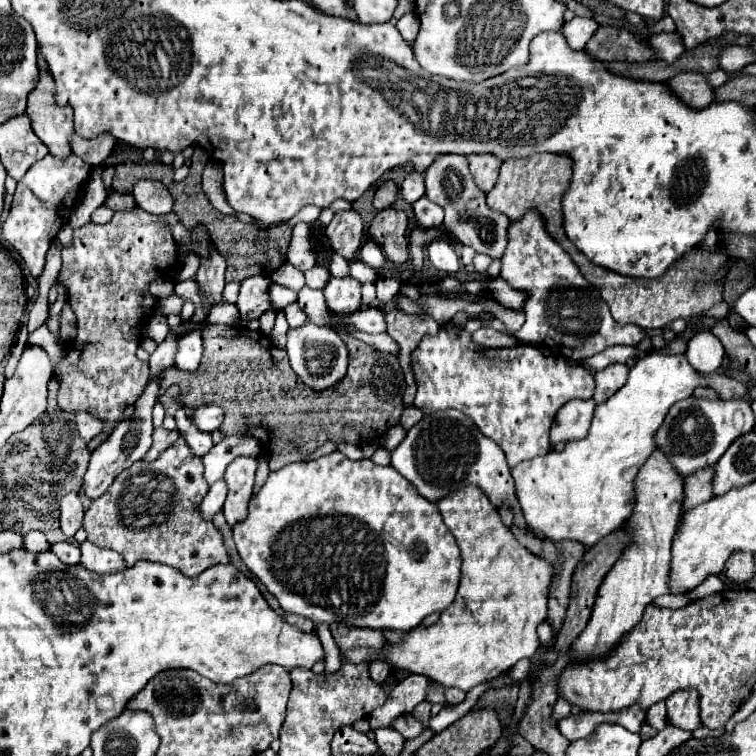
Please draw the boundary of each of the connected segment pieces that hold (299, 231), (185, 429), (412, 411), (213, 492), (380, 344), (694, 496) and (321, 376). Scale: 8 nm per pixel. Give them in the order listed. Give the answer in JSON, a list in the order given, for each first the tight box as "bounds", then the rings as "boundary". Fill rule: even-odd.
[{"bounds":[286,223,316,271],"boundary":[[[296,223],[294,229],[292,229],[292,239],[290,239],[288,251],[286,251],[286,261],[292,263],[300,271],[306,271],[306,269],[314,267],[314,263],[316,263],[308,235],[310,235],[308,225]]]},{"bounds":[174,407,214,457],"boundary":[[[182,407],[176,411],[174,419],[176,419],[176,423],[178,423],[178,431],[184,435],[186,443],[190,445],[190,449],[192,449],[192,453],[194,453],[196,457],[202,457],[202,453],[204,453],[206,449],[210,449],[210,445],[214,445],[210,433],[204,433],[204,431],[200,431],[198,427],[194,427],[194,425],[188,421],[188,417],[186,417],[186,413],[184,413]]]},{"bounds":[400,405,422,429],"boundary":[[[408,405],[408,407],[404,408],[402,419],[400,419],[400,425],[402,425],[404,429],[410,429],[410,427],[414,427],[420,419],[422,419],[422,411],[414,405]]]},{"bounds":[196,481,226,519],"boundary":[[[216,481],[210,487],[210,491],[204,495],[204,499],[196,505],[196,513],[202,519],[212,519],[218,511],[222,511],[224,497],[226,497],[226,483],[224,481]]]},{"bounds":[354,333,398,357],"boundary":[[[354,333],[354,337],[360,337],[360,341],[364,341],[366,345],[378,349],[378,351],[384,351],[384,353],[392,353],[398,357],[398,343],[388,335],[388,333],[378,333],[378,335],[364,335],[364,333]]]},{"bounds":[682,469,714,513],"boundary":[[[704,469],[704,471],[696,471],[694,475],[684,479],[684,501],[682,501],[682,513],[686,513],[688,509],[708,501],[714,493],[710,489],[710,481],[712,481],[712,469]]]},{"bounds":[286,321,348,389],"boundary":[[[306,321],[302,327],[288,329],[286,351],[288,351],[290,365],[296,371],[296,375],[302,379],[302,383],[306,383],[312,389],[326,389],[326,387],[338,383],[346,375],[348,351],[334,329],[318,327],[310,321]]]}]

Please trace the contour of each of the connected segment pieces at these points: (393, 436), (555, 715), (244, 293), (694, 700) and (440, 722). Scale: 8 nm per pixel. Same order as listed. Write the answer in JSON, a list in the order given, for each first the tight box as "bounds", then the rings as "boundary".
[{"bounds":[382,425,406,449],"boundary":[[[396,425],[396,427],[390,427],[388,431],[386,431],[386,435],[384,435],[384,439],[382,439],[382,447],[386,447],[386,449],[396,449],[400,443],[402,443],[402,439],[406,437],[406,431],[400,427],[400,425]]]},{"bounds":[552,695,572,721],"boundary":[[[560,695],[558,701],[556,701],[556,705],[554,705],[554,709],[552,709],[552,721],[564,719],[566,715],[570,715],[570,711],[572,711],[572,705]]]},{"bounds":[238,275,272,325],"boundary":[[[264,275],[248,277],[242,281],[240,295],[238,295],[242,325],[256,321],[266,309],[270,309],[270,303],[266,297],[266,289],[270,287],[270,283],[272,283],[272,279],[264,277]]]},{"bounds":[666,689,702,731],"boundary":[[[694,689],[674,691],[666,699],[666,709],[668,709],[670,725],[678,729],[696,731],[698,727],[702,727],[700,715],[698,715],[698,693]]]},{"bounds":[429,681,492,733],"boundary":[[[484,681],[483,683],[472,688],[466,694],[465,700],[450,708],[443,708],[438,715],[431,718],[429,726],[435,733],[440,733],[455,721],[461,719],[469,713],[476,705],[476,701],[484,694],[492,685],[492,681]]]}]

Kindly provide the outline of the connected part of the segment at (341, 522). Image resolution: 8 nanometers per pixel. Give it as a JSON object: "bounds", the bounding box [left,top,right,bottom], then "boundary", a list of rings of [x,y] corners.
{"bounds":[232,451,462,631],"boundary":[[[340,451],[322,455],[314,461],[288,463],[282,469],[272,471],[268,475],[266,483],[262,485],[262,489],[250,497],[248,515],[246,515],[246,519],[238,521],[238,525],[232,527],[232,535],[234,535],[234,543],[236,543],[236,549],[238,549],[244,565],[252,571],[252,575],[256,575],[266,585],[266,589],[278,599],[280,607],[288,613],[298,613],[298,615],[312,619],[314,625],[344,623],[344,625],[352,625],[352,627],[412,631],[414,627],[420,625],[420,621],[426,615],[446,611],[452,605],[452,601],[458,593],[458,585],[460,585],[460,567],[462,567],[460,549],[456,545],[454,535],[444,525],[436,503],[426,501],[410,481],[406,481],[402,475],[398,475],[394,471],[394,467],[380,467],[370,459],[352,461],[352,459],[346,459]]]}

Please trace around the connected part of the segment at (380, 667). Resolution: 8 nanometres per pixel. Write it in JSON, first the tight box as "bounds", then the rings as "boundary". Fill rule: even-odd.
{"bounds":[369,658,391,683],"boundary":[[[383,658],[375,660],[369,667],[370,677],[377,683],[383,683],[391,672],[390,665]]]}

